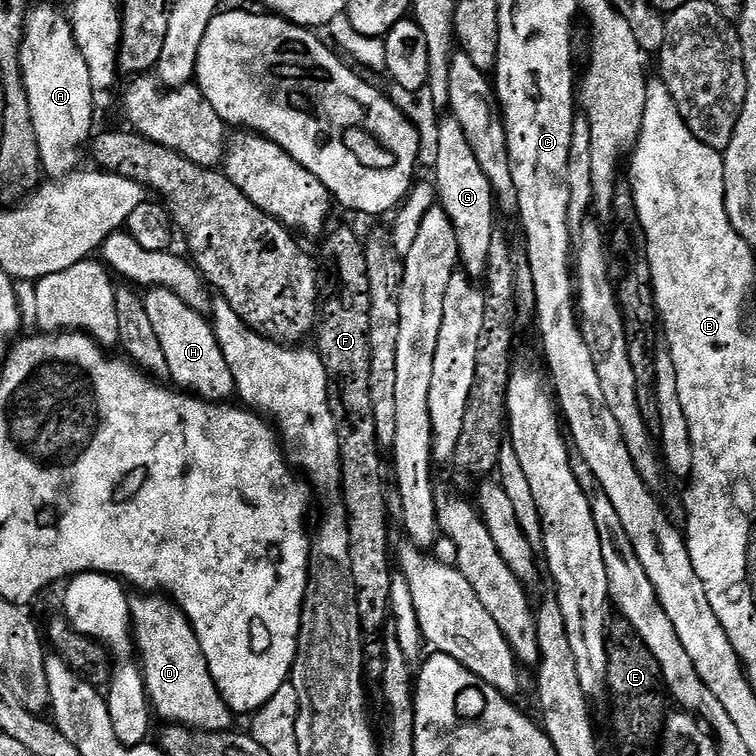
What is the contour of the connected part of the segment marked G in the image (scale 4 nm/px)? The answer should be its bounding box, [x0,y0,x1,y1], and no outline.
[432,116,496,280]

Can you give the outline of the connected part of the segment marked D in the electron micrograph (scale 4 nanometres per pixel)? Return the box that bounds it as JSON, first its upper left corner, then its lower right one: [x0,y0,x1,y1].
[131,594,234,732]

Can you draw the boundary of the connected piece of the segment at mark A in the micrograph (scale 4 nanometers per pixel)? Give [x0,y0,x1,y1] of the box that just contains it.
[20,4,97,178]

